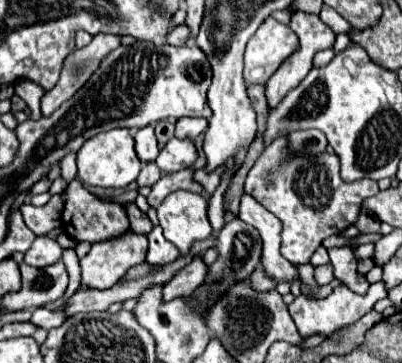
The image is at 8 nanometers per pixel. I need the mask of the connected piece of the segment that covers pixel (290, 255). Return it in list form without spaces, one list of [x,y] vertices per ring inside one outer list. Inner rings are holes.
[[[279,134],[251,168],[245,192],[283,222],[281,254],[293,264],[309,264],[313,252],[325,238],[341,234],[355,224],[363,200],[375,196],[379,188],[377,182],[367,178],[351,184],[343,182],[339,176],[339,158],[335,154],[291,154],[287,134]]]

